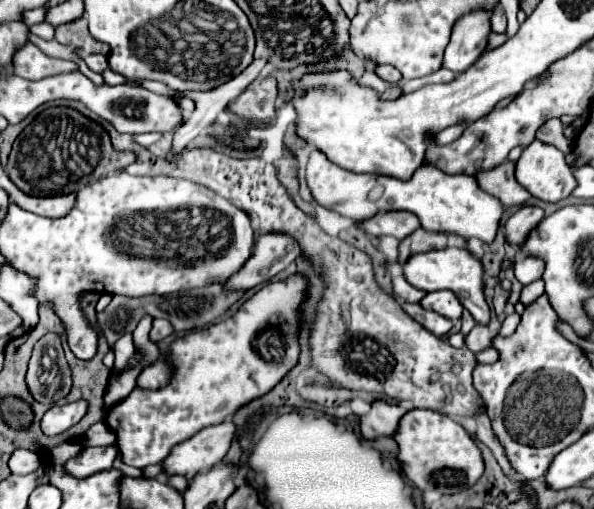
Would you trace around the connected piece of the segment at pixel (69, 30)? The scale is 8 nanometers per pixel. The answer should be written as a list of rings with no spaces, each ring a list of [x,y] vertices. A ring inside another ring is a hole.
[[[85,17],[55,27],[55,39],[63,45],[73,45],[77,49],[83,49],[83,53],[87,53],[87,55],[89,53],[109,55],[109,45],[99,45],[99,41],[89,35]]]

